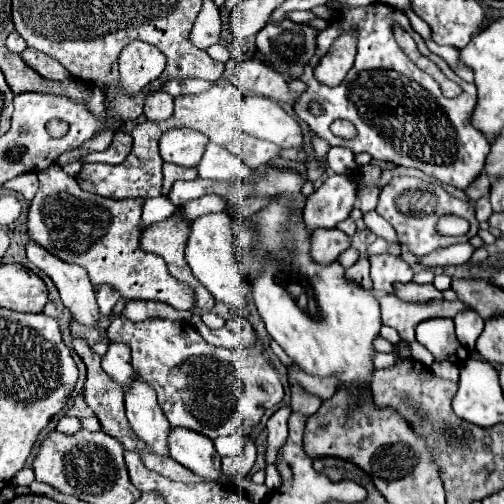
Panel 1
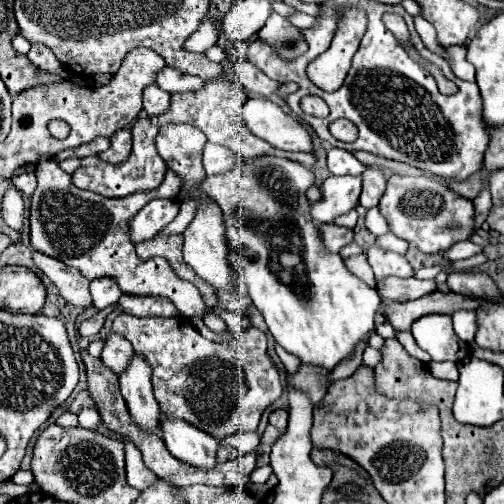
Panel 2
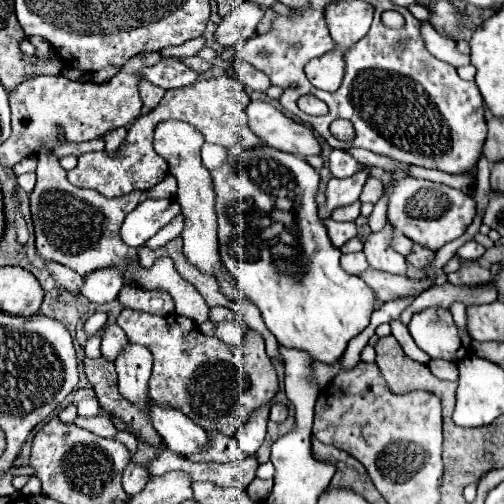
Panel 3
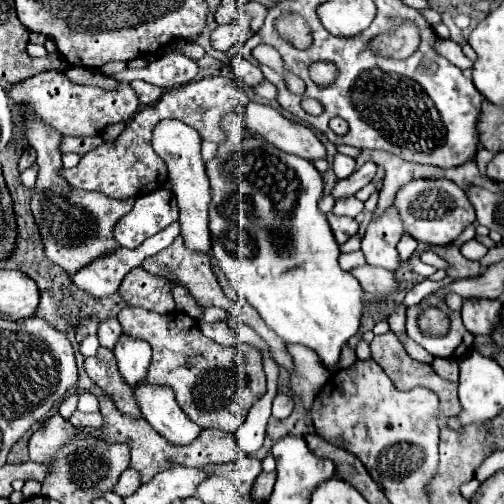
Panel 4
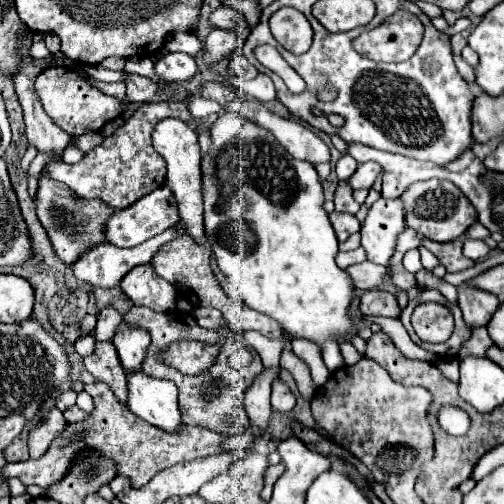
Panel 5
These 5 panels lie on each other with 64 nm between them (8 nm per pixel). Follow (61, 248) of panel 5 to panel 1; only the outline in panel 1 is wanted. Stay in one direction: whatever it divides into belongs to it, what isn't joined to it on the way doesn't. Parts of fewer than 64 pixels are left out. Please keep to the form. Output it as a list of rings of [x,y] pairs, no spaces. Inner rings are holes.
[[[164,162],[163,167],[163,190],[164,196],[168,195],[172,188],[172,180],[194,180],[198,178],[198,168],[184,168],[176,164]],[[52,164],[52,168],[40,172],[38,180],[40,180],[40,190],[36,192],[28,210],[28,234],[32,240],[36,240],[42,248],[52,252],[60,260],[86,268],[92,286],[112,286],[114,290],[120,292],[124,300],[158,300],[178,310],[190,310],[194,306],[192,292],[188,292],[188,288],[184,288],[182,284],[178,284],[176,278],[170,276],[164,258],[156,256],[154,252],[144,252],[140,248],[140,236],[142,236],[140,208],[144,200],[110,200],[84,192],[78,186],[76,178],[64,174],[58,164]]]

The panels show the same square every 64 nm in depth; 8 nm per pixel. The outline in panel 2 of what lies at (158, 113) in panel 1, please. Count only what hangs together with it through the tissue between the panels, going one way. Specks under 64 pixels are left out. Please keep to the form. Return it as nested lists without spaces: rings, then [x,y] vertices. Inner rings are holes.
[[[150,84],[144,90],[142,104],[144,104],[144,110],[148,116],[160,116],[160,114],[168,112],[168,108],[170,108],[170,94],[164,92],[162,88],[158,88],[156,84]]]

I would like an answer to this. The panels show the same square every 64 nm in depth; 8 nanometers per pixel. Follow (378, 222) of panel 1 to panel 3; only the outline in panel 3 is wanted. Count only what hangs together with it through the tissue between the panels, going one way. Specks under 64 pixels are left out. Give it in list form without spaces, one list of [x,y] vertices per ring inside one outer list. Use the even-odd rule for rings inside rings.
[[[384,196],[374,204],[372,214],[368,216],[368,226],[372,228],[372,232],[380,232],[386,226],[386,200],[384,200]]]

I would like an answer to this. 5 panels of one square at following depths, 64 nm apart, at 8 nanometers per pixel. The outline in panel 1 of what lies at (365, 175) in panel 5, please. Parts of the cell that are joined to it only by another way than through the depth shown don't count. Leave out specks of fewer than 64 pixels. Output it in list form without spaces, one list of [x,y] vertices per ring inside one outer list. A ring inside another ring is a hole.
[[[330,176],[314,194],[308,196],[308,202],[304,208],[306,228],[310,228],[310,230],[318,230],[318,228],[332,230],[338,226],[338,222],[348,218],[354,204],[356,204],[356,184],[352,184],[352,176]]]

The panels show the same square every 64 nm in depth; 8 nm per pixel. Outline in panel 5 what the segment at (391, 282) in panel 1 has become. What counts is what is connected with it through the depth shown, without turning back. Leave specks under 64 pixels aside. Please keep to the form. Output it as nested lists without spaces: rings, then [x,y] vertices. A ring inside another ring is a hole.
[[[380,198],[368,212],[366,222],[360,228],[362,248],[368,260],[388,266],[396,248],[396,238],[404,232],[404,208],[400,200]]]

